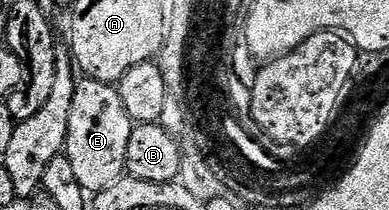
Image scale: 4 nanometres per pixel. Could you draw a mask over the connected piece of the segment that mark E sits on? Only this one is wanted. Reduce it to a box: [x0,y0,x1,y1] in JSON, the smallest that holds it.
[64,77,136,192]

